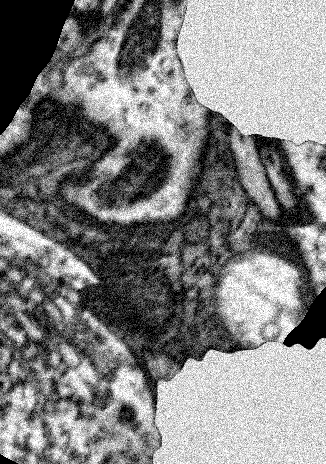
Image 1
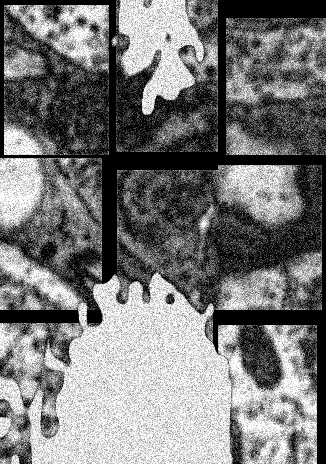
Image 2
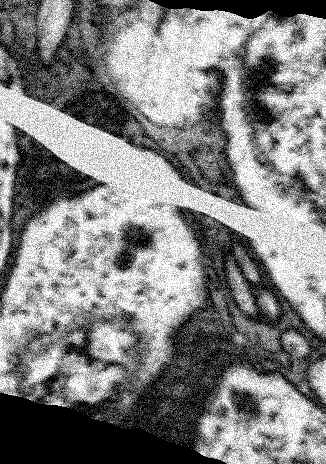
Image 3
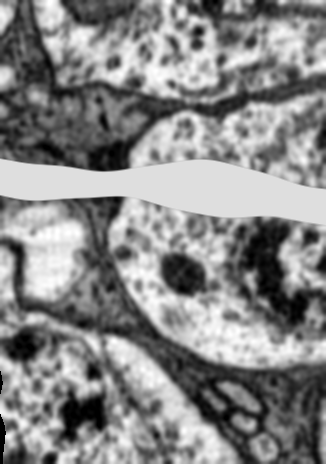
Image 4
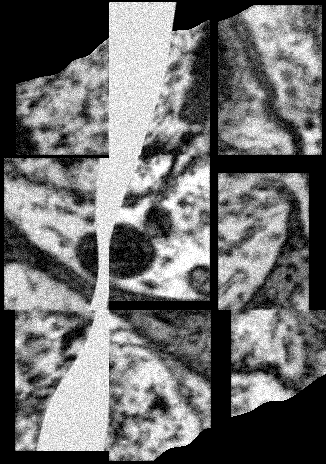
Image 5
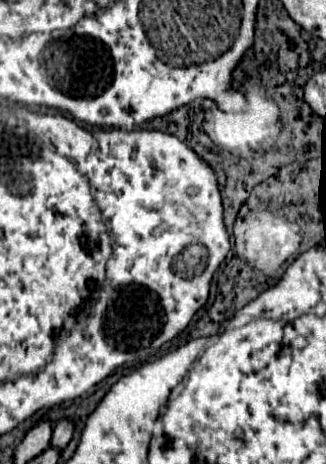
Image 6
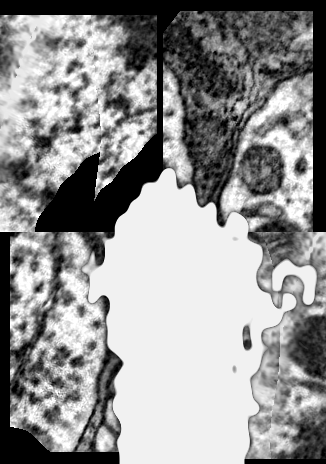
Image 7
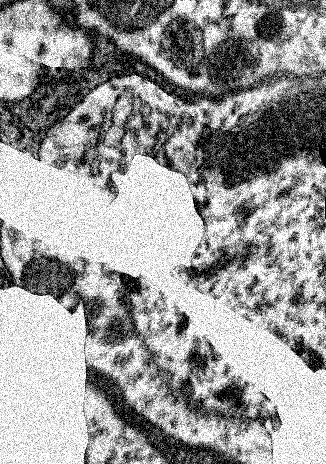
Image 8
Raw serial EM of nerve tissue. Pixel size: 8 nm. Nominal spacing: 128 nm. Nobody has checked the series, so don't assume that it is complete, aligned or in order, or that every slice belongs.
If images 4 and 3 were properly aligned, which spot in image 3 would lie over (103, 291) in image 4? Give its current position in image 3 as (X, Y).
(191, 146)

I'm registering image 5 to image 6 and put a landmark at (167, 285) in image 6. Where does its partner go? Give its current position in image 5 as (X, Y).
(168, 269)

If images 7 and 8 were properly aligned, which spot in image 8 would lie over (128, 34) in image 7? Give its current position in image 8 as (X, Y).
(249, 164)

